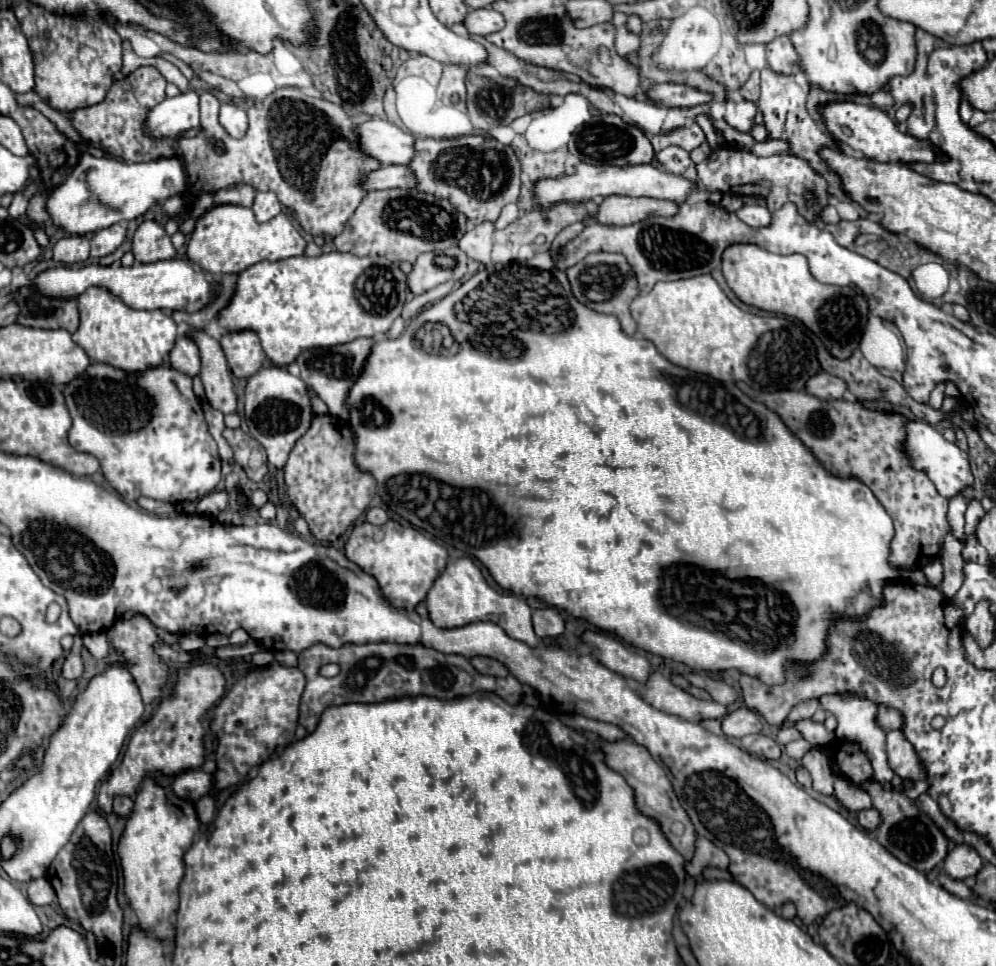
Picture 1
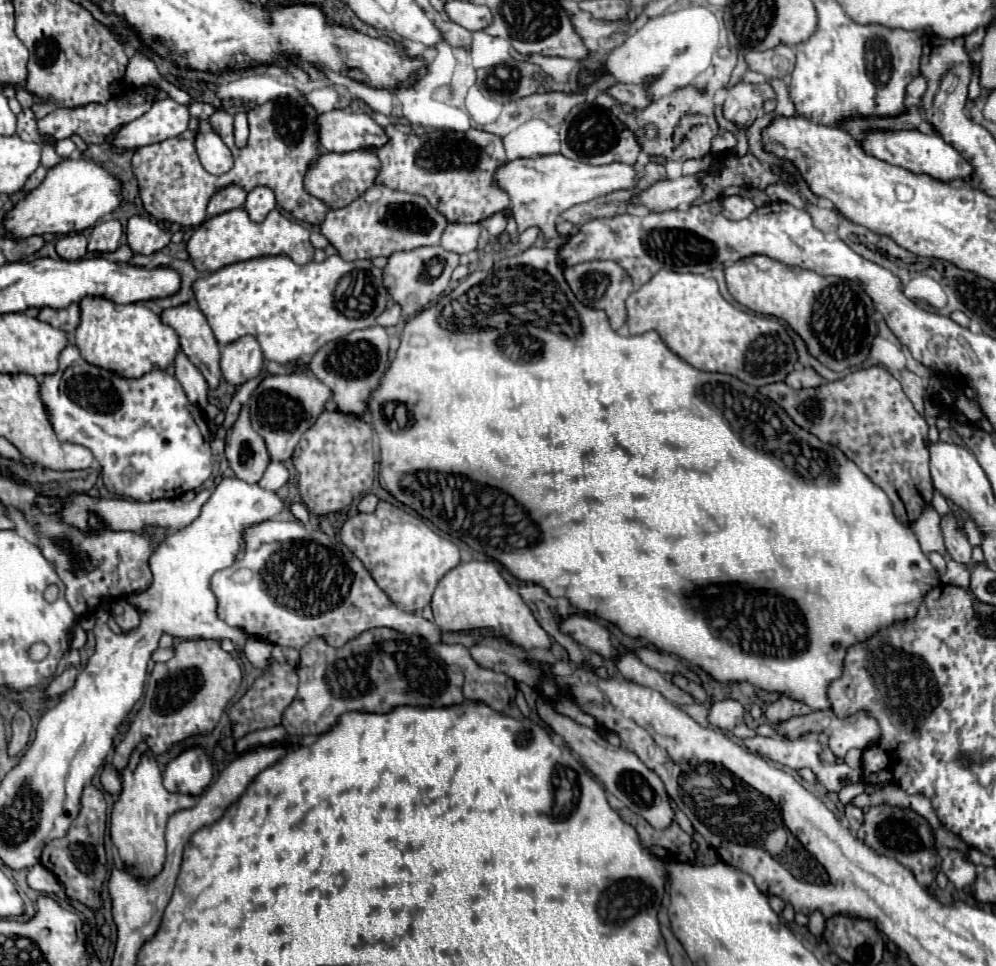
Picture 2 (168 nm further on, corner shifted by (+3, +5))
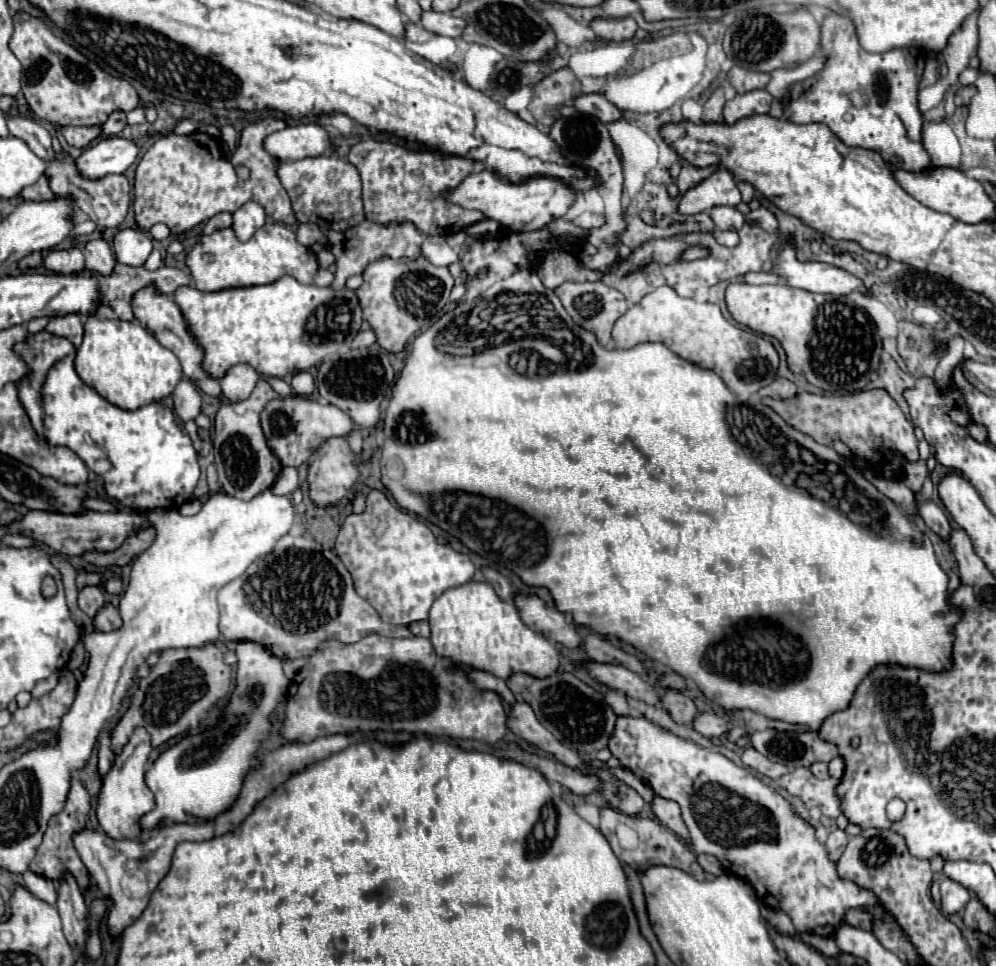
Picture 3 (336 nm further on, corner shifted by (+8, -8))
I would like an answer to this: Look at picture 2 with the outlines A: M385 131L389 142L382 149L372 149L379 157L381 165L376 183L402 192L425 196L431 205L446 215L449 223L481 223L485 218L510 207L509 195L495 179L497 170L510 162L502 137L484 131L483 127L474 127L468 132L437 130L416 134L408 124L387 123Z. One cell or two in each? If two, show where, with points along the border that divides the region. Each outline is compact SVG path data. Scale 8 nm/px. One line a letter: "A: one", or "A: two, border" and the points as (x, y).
A: one

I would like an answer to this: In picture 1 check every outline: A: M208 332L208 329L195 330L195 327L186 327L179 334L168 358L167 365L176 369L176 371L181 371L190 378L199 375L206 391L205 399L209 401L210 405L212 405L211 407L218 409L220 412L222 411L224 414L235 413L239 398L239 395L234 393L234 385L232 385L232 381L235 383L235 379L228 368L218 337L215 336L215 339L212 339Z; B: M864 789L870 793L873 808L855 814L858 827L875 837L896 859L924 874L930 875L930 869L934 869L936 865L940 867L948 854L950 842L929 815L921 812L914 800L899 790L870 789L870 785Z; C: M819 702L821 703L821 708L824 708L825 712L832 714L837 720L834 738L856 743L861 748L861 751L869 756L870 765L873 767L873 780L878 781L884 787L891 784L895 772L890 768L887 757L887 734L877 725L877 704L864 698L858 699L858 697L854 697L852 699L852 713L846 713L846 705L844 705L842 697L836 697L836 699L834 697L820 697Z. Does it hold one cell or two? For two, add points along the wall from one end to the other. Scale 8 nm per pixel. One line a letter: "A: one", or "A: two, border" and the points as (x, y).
A: two, border (182, 332), (187, 334), (196, 345), (200, 362), (199, 374)
B: two, border (873, 808), (877, 811), (880, 818), (874, 831), (874, 836)
C: one

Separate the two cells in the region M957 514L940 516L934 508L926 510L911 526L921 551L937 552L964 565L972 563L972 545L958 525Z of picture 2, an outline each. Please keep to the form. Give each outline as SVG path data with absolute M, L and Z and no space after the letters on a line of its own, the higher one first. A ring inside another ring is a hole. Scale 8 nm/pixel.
M931 508L926 510L926 513L919 517L918 521L914 522L911 527L915 537L917 537L921 551L925 555L930 552L937 552L948 558L941 521L942 516L934 508Z
M957 514L944 516L941 521L948 558L964 565L972 563L972 545L958 525Z

